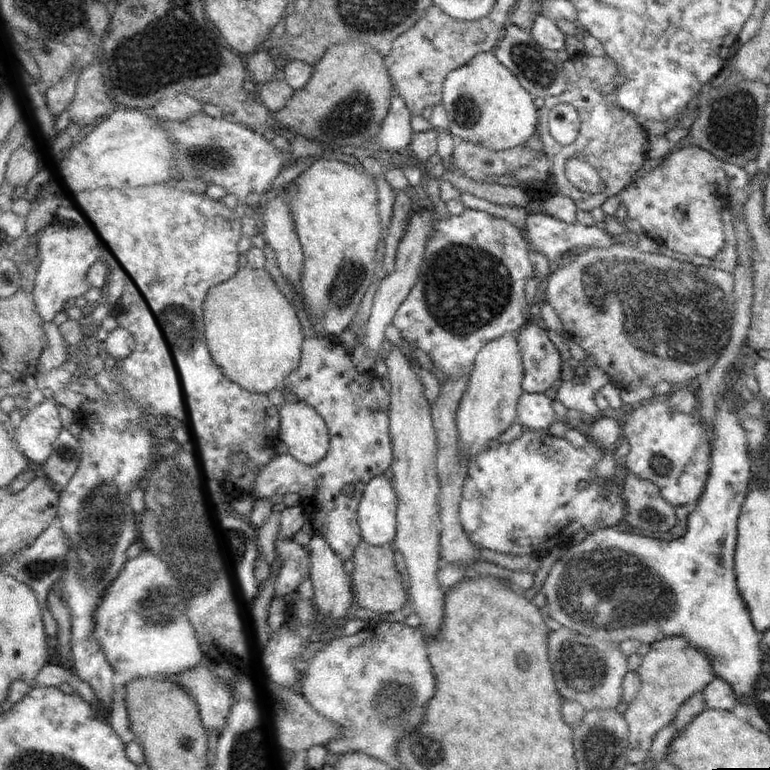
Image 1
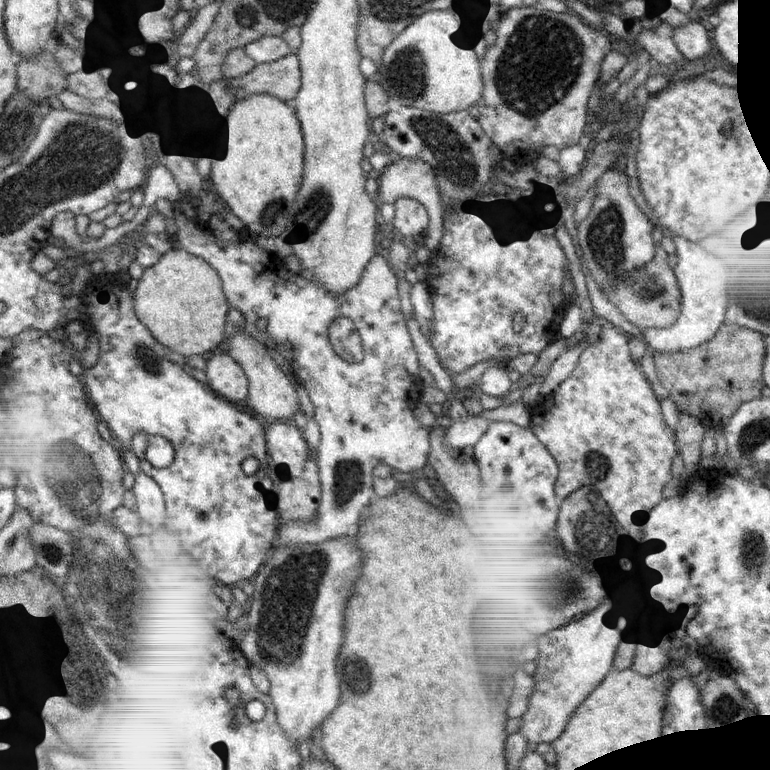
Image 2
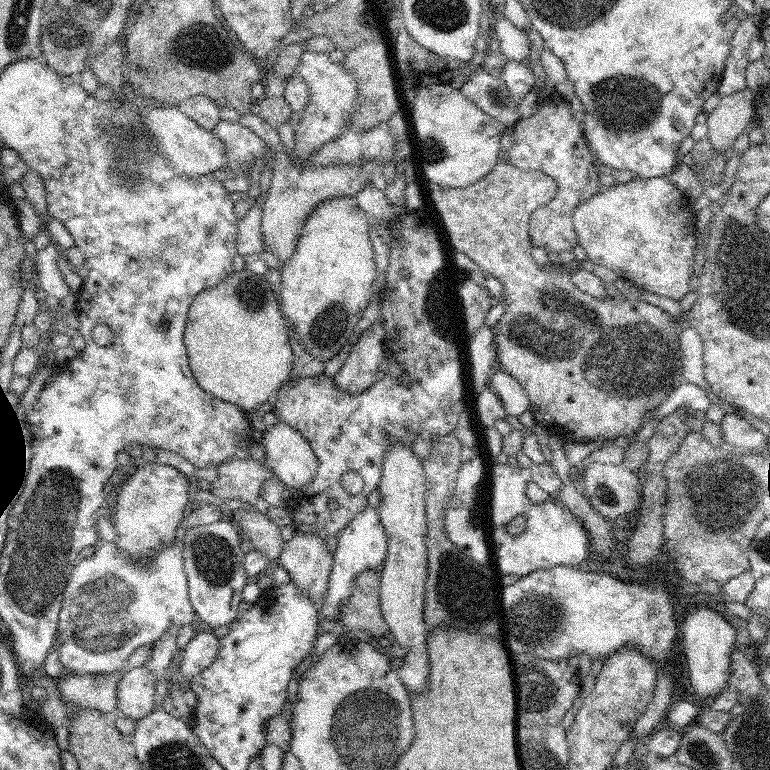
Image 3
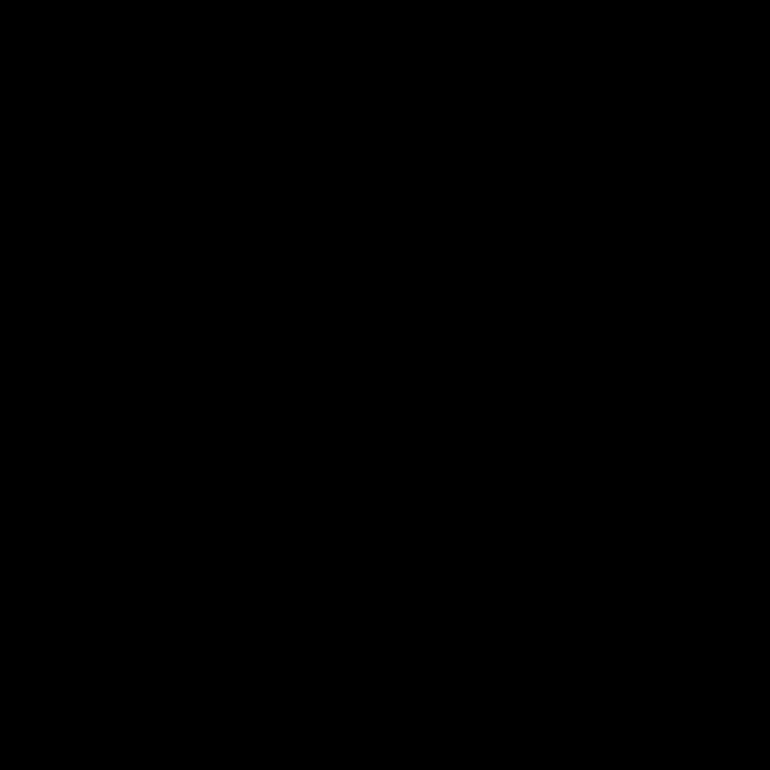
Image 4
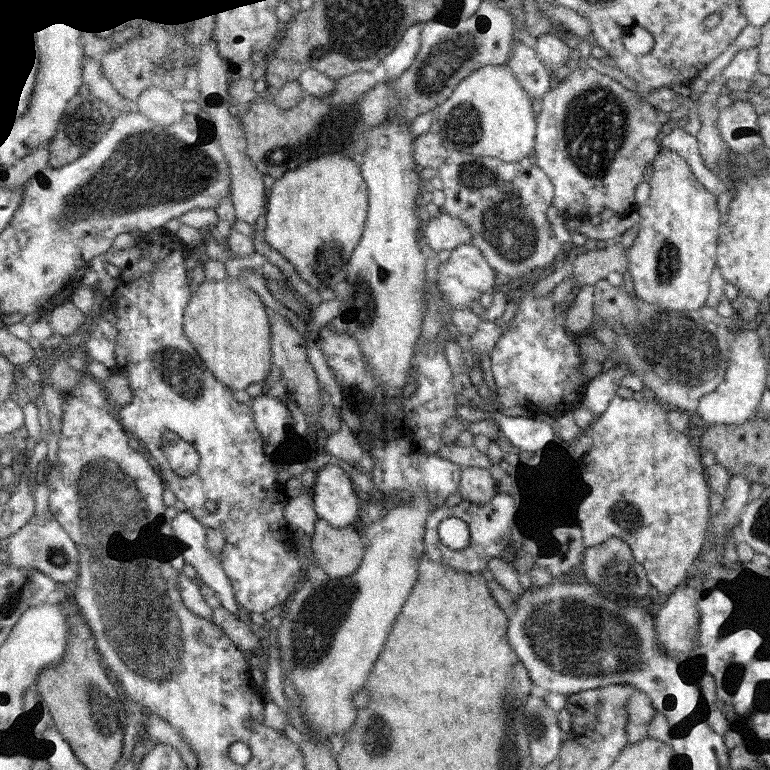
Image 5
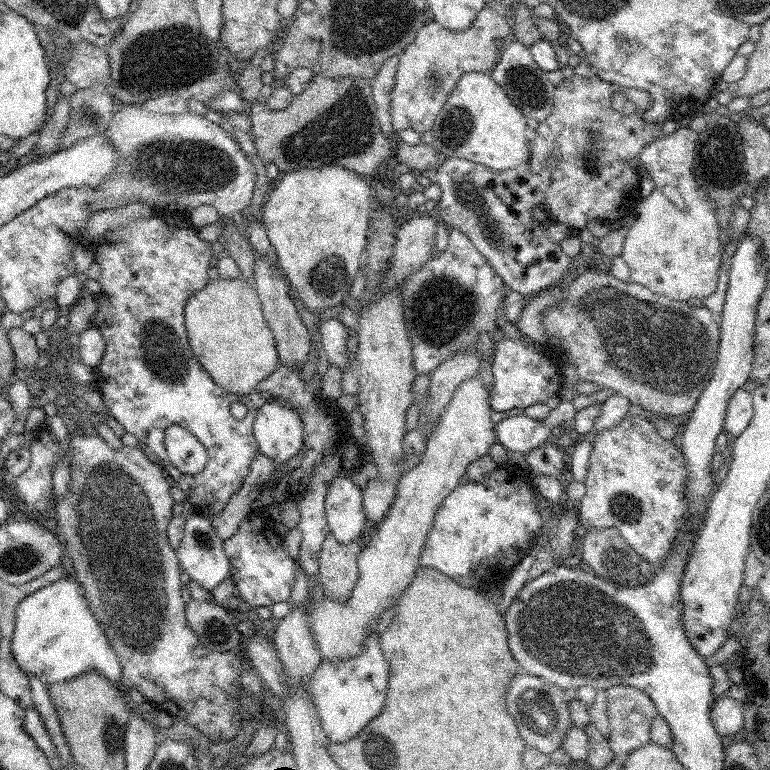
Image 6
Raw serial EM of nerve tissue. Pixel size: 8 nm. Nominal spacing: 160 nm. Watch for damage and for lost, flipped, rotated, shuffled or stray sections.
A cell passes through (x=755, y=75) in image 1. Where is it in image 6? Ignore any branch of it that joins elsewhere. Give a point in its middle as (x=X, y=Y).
(x=765, y=65)

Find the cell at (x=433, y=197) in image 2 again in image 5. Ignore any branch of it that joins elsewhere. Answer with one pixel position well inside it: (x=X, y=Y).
(x=444, y=233)

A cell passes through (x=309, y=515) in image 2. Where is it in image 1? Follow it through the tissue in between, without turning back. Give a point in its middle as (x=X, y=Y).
(x=378, y=587)

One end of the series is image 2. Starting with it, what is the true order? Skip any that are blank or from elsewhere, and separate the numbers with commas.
2, 5, 6, 1, 3

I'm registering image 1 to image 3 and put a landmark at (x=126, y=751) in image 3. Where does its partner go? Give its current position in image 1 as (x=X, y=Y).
(x=198, y=738)

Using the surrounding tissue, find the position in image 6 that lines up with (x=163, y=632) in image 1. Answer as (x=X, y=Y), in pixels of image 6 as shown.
(x=96, y=643)

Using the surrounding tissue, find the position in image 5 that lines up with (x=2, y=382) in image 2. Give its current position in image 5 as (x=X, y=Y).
(x=45, y=395)

